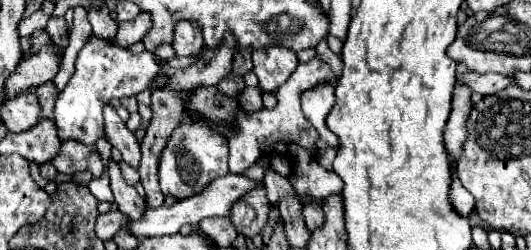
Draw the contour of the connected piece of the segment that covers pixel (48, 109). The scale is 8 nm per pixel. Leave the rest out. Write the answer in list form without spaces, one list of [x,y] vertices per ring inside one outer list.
[[[48,81],[42,87],[38,87],[36,95],[38,95],[40,105],[42,105],[42,117],[52,119],[54,117],[54,103],[56,103],[56,97],[58,97],[58,89],[56,89],[54,81]]]

